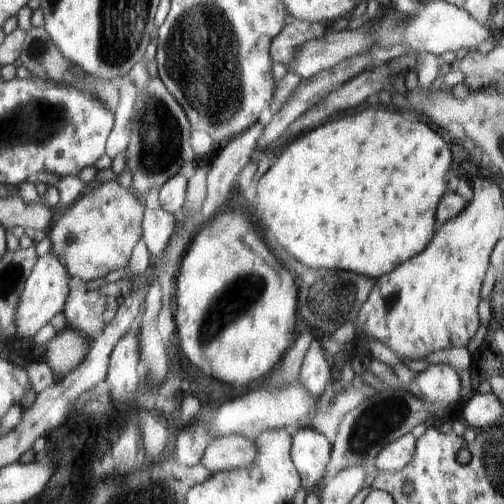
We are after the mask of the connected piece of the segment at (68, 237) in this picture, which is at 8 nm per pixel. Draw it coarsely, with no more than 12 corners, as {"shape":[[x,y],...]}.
{"shape":[[93,185],[54,226],[51,252],[84,283],[124,270],[144,204]]}

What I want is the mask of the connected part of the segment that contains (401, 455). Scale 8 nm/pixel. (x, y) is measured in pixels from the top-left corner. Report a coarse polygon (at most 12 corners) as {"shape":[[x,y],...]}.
{"shape":[[408,433],[384,446],[372,462],[391,474],[404,470],[416,454]]}

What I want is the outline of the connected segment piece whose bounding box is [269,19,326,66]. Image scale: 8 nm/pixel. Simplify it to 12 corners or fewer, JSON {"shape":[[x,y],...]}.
{"shape":[[292,20],[270,45],[273,61],[292,62],[294,52],[326,34],[322,23]]}

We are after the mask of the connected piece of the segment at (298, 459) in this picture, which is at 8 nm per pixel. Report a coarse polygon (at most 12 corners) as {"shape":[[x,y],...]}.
{"shape":[[313,428],[294,433],[293,463],[309,492],[326,476],[333,452]]}

